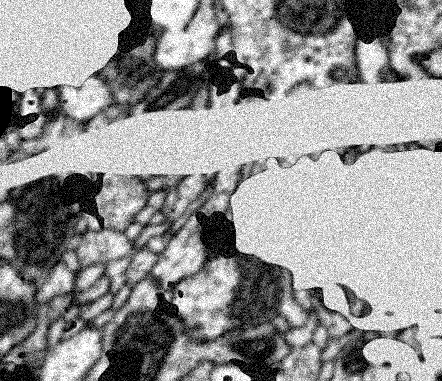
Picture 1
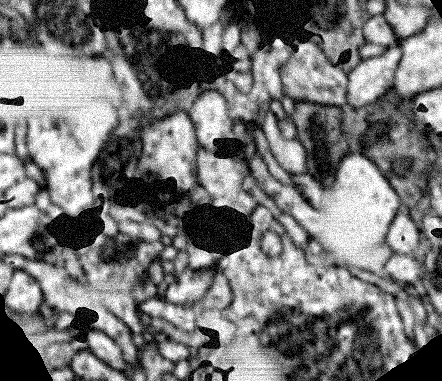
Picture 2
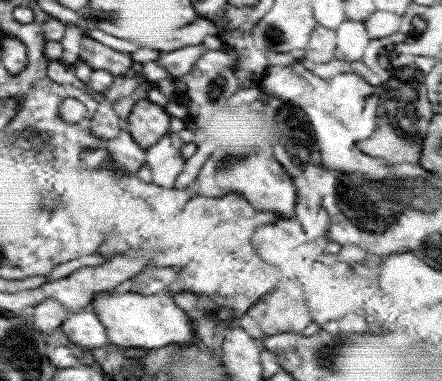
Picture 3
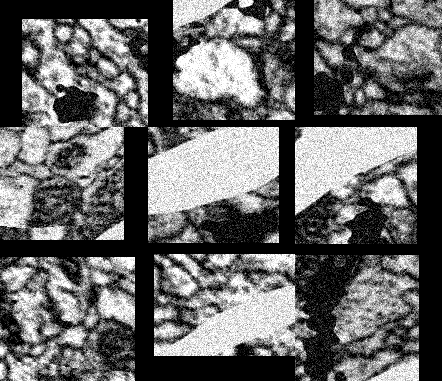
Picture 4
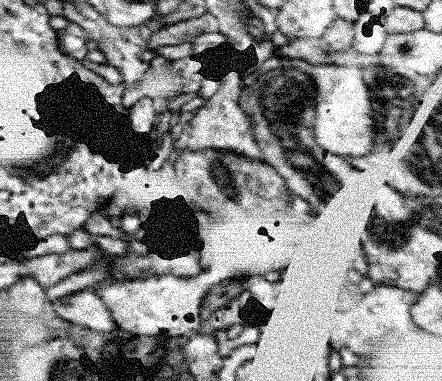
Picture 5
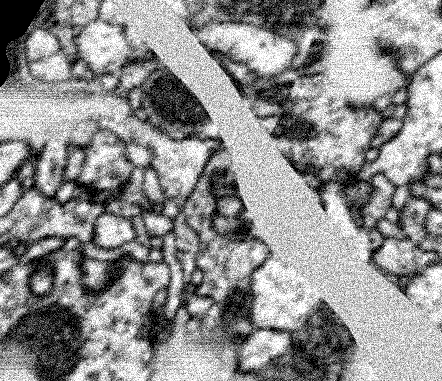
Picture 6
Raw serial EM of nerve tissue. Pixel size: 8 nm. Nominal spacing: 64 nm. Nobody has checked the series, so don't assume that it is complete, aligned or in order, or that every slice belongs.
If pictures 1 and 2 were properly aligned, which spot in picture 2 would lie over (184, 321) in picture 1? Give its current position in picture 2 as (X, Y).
(159, 107)

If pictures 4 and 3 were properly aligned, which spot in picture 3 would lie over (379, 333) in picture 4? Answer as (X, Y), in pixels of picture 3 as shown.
(109, 250)

